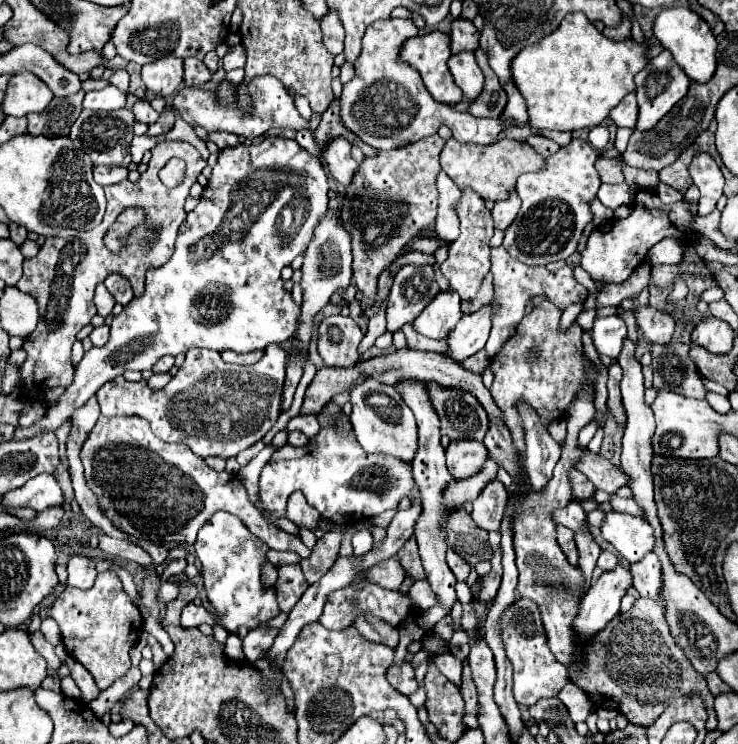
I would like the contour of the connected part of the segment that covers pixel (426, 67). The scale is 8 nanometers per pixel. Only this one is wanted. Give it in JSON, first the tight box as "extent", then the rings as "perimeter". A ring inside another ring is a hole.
{"extent":[401,31,463,103],"perimeter":[[[433,31],[427,35],[417,35],[407,39],[401,47],[401,61],[411,65],[423,77],[427,91],[439,103],[459,103],[463,99],[461,89],[455,85],[449,69],[449,35]]]}

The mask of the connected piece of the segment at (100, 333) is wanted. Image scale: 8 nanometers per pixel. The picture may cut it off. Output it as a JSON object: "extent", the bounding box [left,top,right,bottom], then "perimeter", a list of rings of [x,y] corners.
{"extent":[89,325,109,347],"perimeter":[[[109,325],[95,327],[95,331],[89,335],[89,339],[93,341],[93,345],[95,345],[95,347],[101,347],[101,345],[105,345],[105,341],[109,339]]]}

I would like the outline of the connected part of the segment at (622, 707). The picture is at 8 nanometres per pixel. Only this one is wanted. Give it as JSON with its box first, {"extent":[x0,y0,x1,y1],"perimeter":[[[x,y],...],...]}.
{"extent":[571,597,713,727],"perimeter":[[[639,597],[627,613],[619,613],[607,629],[597,635],[597,641],[589,645],[589,669],[585,677],[571,681],[577,683],[597,707],[617,707],[629,723],[641,727],[653,725],[663,709],[679,695],[703,697],[707,711],[713,713],[713,695],[707,689],[705,677],[689,665],[685,653],[675,645],[665,621],[665,609],[653,599]]]}

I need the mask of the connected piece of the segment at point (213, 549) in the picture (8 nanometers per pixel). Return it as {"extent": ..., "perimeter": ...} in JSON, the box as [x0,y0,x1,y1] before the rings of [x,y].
{"extent":[194,511,281,633],"perimeter":[[[217,511],[209,519],[209,523],[205,523],[199,530],[194,549],[196,556],[200,558],[207,597],[217,613],[219,623],[229,633],[237,633],[239,627],[247,629],[263,627],[267,621],[281,613],[275,587],[267,585],[263,587],[261,581],[261,569],[265,563],[269,563],[267,559],[269,547],[259,537],[253,537],[253,533],[237,517],[225,511]]]}

